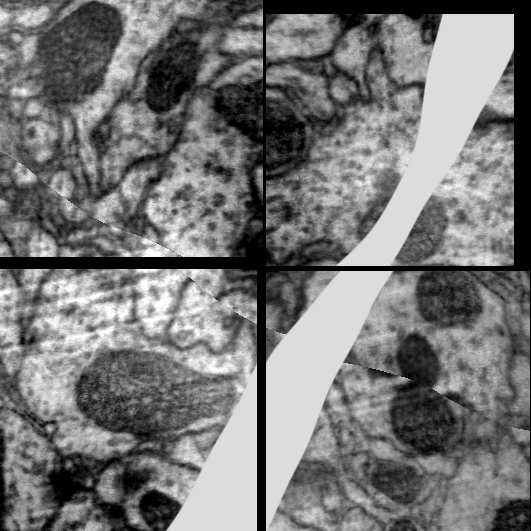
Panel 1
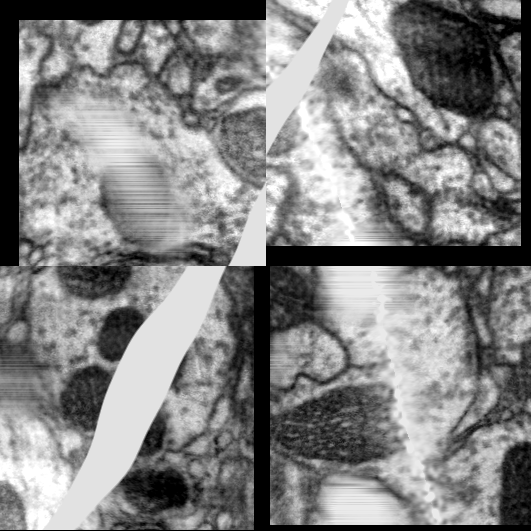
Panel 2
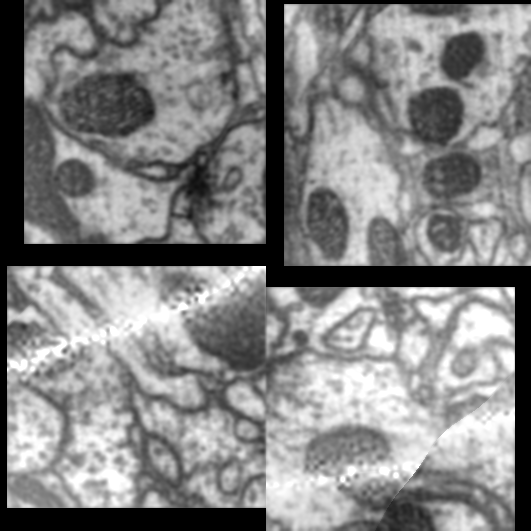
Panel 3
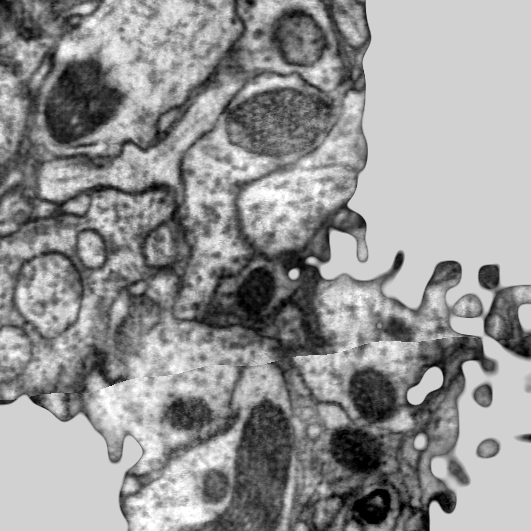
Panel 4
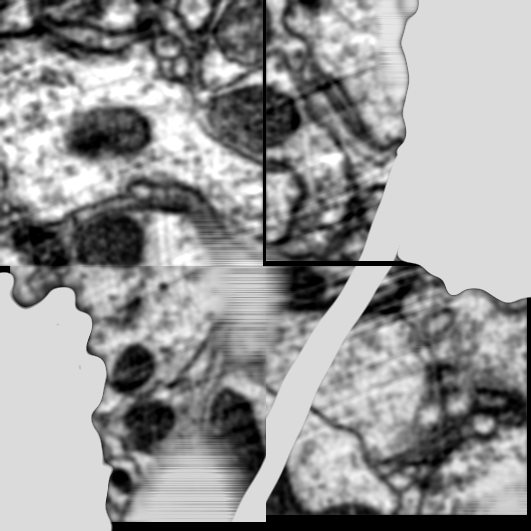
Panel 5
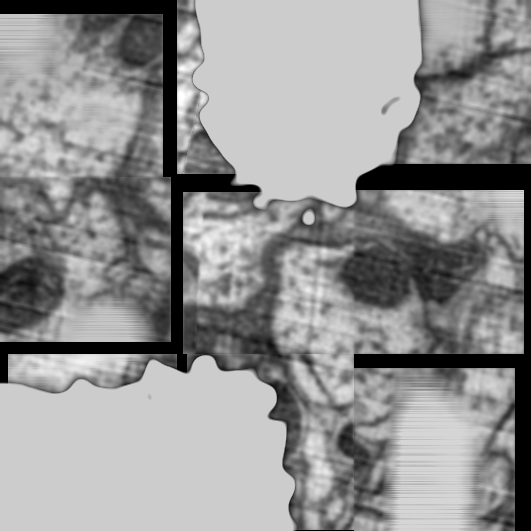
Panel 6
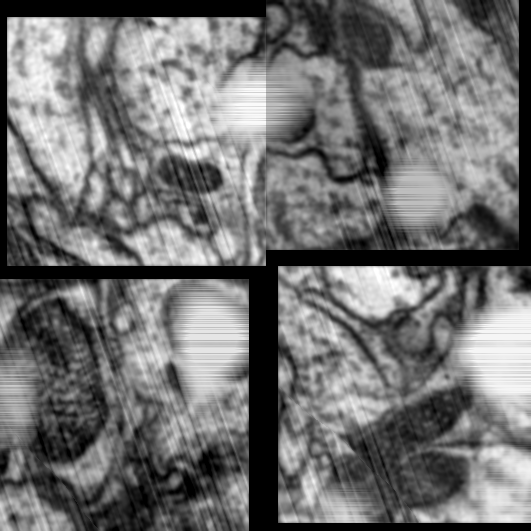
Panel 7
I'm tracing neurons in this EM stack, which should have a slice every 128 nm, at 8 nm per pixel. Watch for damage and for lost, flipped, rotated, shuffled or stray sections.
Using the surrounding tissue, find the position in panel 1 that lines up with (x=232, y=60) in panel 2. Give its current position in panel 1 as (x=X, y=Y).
(x=282, y=57)

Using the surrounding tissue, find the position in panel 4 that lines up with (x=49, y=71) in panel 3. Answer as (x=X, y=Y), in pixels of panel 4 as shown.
(x=242, y=380)

